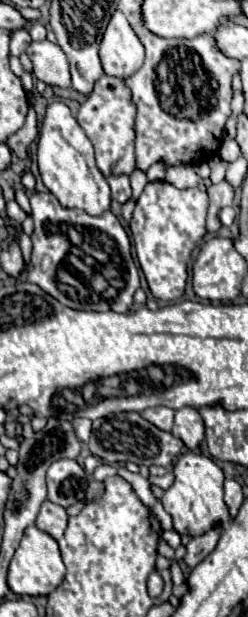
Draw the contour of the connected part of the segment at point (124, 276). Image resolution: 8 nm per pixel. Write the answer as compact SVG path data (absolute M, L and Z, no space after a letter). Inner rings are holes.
M34 192L30 196L34 232L32 258L26 278L38 284L46 294L74 310L94 312L128 312L132 296L140 288L140 276L130 252L130 238L118 218L108 210L100 216L88 216L76 208L64 208L50 192ZM58 276L76 276L74 282L62 282Z

